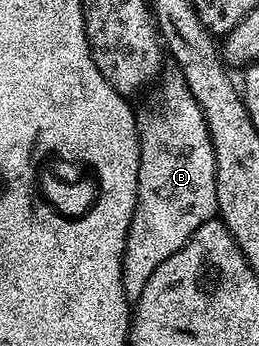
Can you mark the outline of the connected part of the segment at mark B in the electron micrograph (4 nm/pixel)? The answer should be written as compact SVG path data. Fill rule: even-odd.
M178 69L169 70L158 83L159 91L151 102L151 110L140 113L137 118L137 204L123 253L123 291L131 304L141 296L145 284L149 284L149 276L153 276L156 268L165 264L173 252L181 249L191 239L193 232L201 228L201 224L216 217L219 208L215 149L207 121Z

